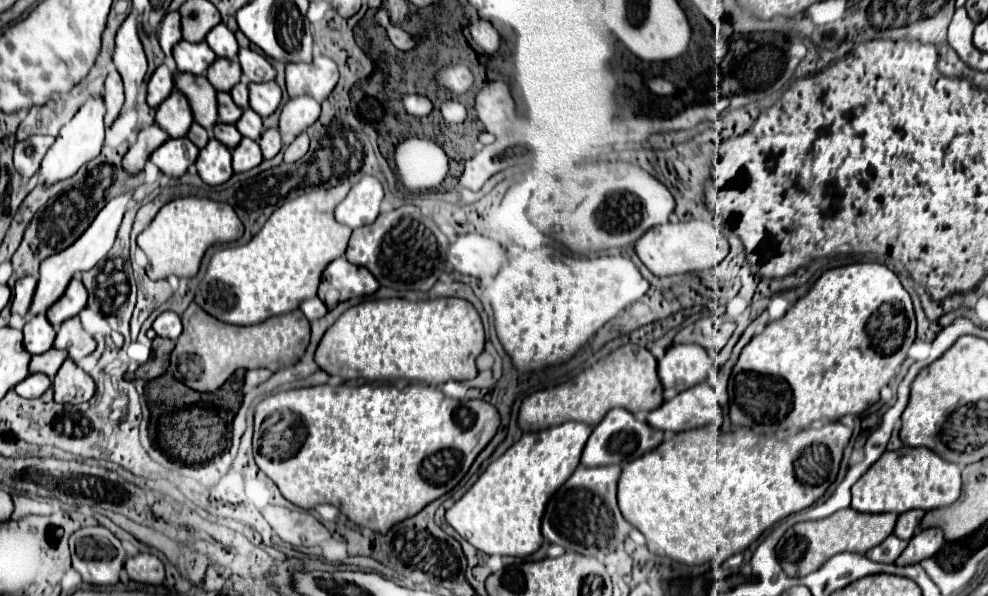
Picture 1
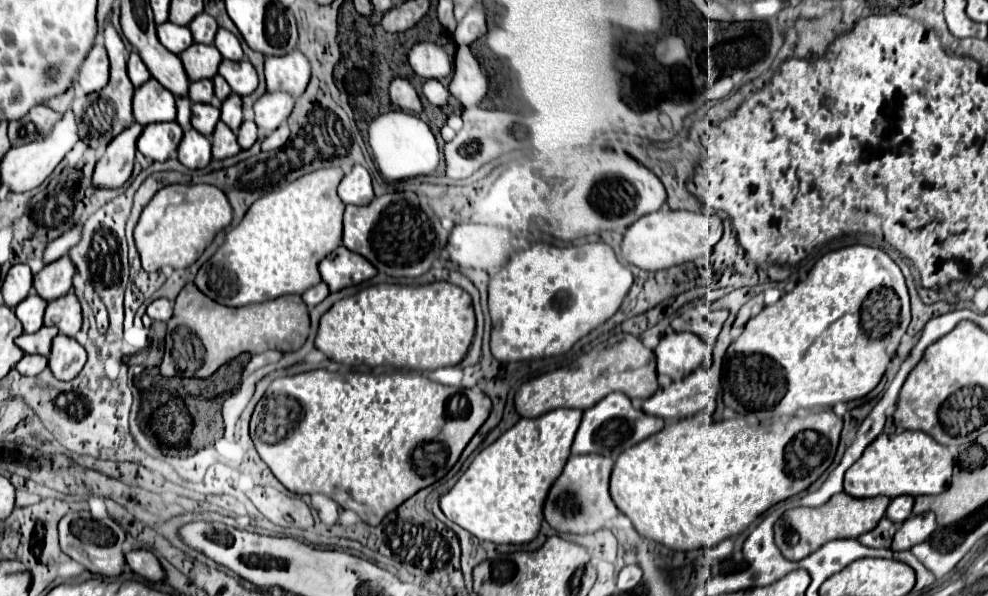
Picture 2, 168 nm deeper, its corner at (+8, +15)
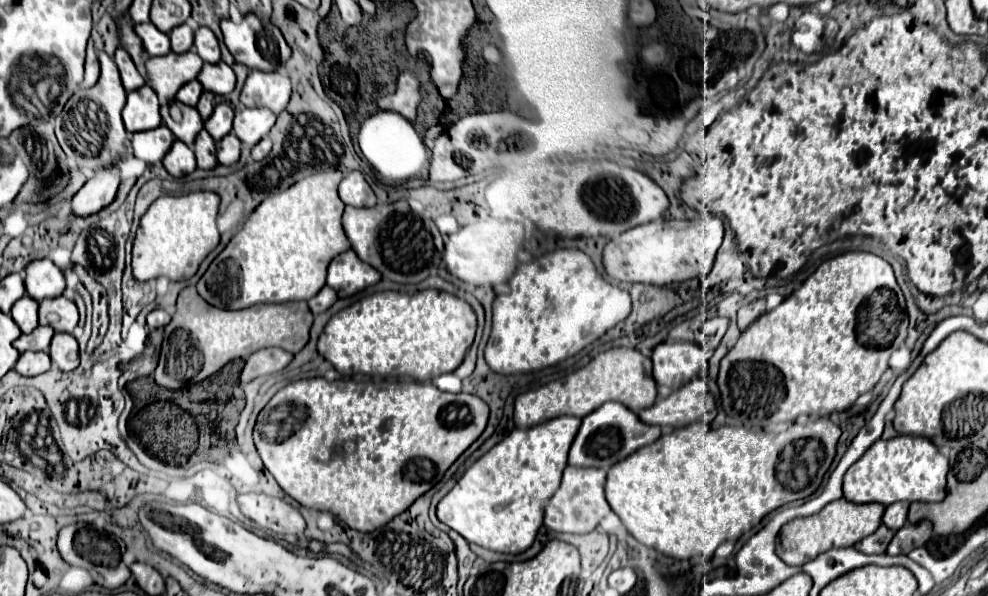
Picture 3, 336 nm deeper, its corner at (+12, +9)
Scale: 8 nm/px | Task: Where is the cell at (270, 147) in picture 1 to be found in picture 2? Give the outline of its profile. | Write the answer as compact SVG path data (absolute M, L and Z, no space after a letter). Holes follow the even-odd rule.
M244 121L240 125L240 131L238 131L238 141L240 141L240 149L250 149L256 141L256 123L254 121Z

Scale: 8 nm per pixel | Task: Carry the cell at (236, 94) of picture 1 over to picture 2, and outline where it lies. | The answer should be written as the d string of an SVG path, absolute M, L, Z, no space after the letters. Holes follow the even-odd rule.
M216 75L216 77L212 79L212 83L214 83L214 93L216 93L216 99L218 99L218 101L224 101L224 99L230 95L230 87L228 87L228 83L226 83L220 75Z

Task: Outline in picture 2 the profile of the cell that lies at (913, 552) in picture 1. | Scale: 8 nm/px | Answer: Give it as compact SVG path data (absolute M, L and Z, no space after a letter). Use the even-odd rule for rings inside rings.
M922 513L922 515L908 517L908 521L904 521L894 535L892 551L912 549L916 543L926 541L934 529L936 529L934 513Z

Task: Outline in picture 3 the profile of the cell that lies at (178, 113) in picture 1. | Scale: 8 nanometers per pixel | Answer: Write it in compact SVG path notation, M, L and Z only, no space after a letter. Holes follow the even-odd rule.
M144 85L132 93L128 93L126 107L122 111L122 119L128 133L150 131L162 125L160 101L152 87Z

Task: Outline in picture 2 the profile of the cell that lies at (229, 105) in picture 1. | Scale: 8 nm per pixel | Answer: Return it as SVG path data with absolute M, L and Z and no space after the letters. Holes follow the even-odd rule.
M200 79L190 83L188 87L188 99L198 101L198 103L214 103L214 89L210 79Z

